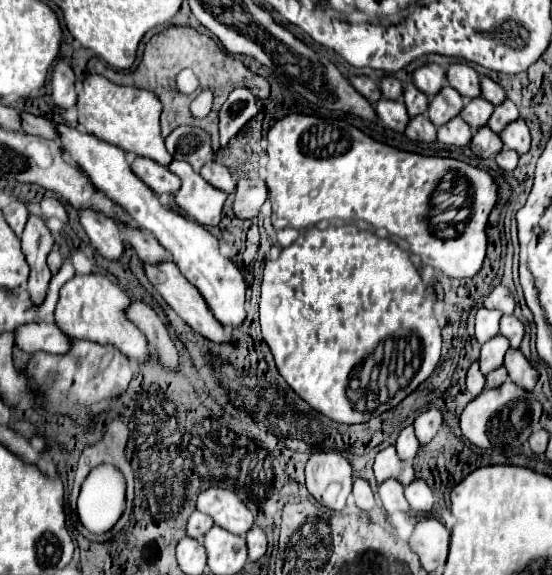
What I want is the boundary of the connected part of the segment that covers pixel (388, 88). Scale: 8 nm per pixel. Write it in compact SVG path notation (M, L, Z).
M384 77L380 89L382 89L384 99L400 99L402 97L402 85L394 77Z

